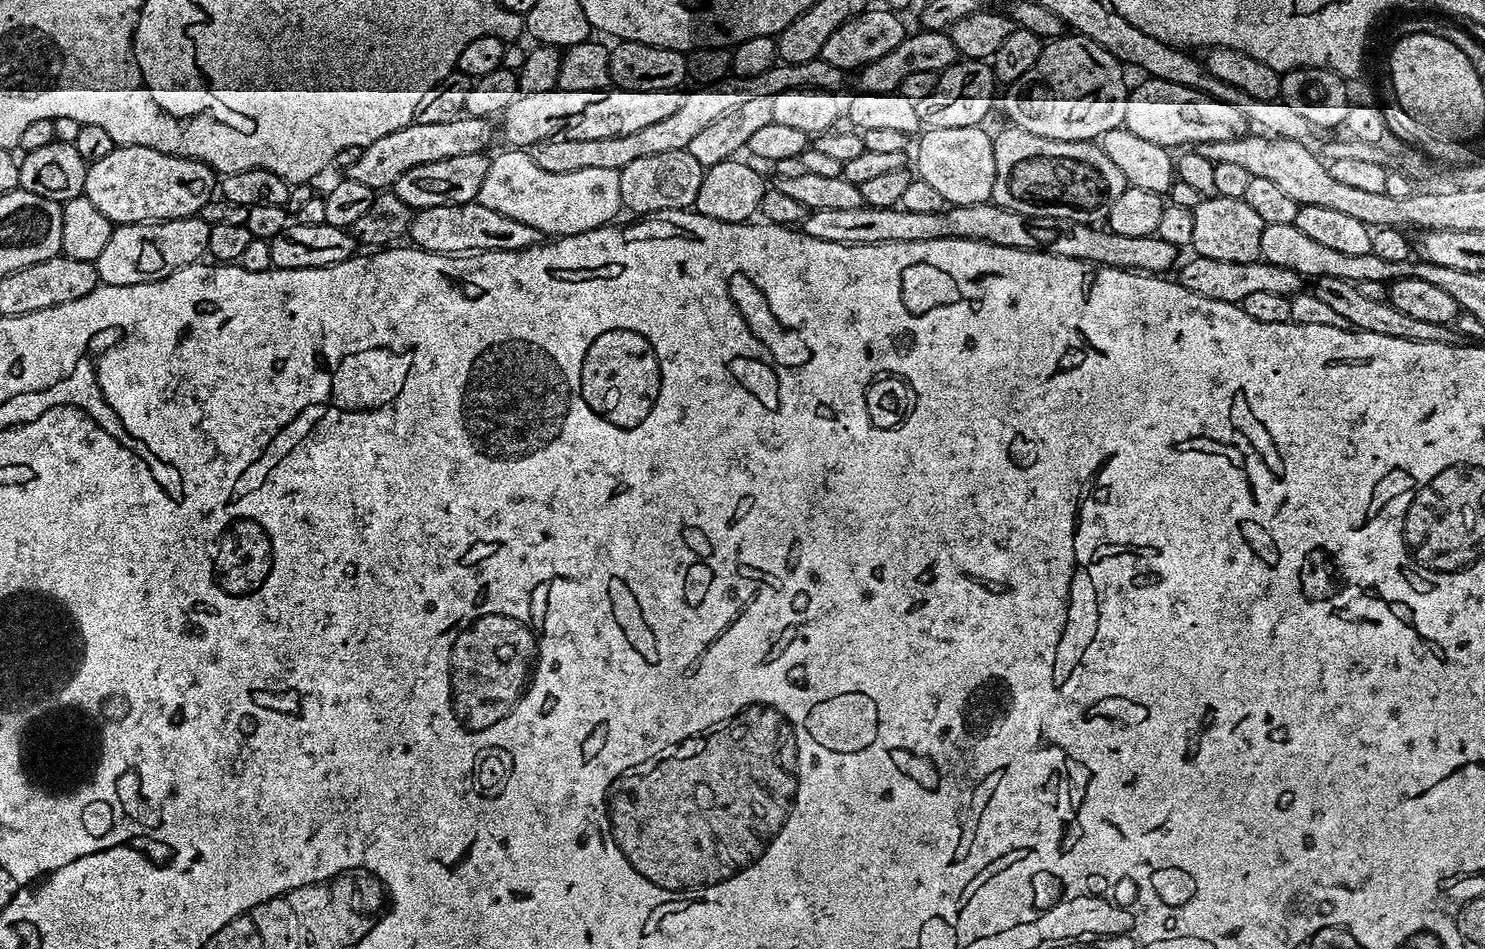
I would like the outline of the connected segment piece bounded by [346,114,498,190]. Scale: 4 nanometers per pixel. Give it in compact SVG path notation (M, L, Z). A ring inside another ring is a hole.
M461 114L454 122L422 122L417 124L415 122L402 126L402 130L394 130L394 134L386 134L386 138L378 138L378 142L370 142L364 148L359 149L355 153L356 161L354 166L346 169L347 179L354 182L363 182L365 186L370 186L373 190L388 190L391 189L394 182L398 182L398 178L402 178L402 174L406 174L406 170L414 170L414 166L426 166L426 162L442 162L442 158L458 158L458 154L474 154L475 152L484 152L492 144L492 135L497 135L498 128L495 123L487 116L470 116Z

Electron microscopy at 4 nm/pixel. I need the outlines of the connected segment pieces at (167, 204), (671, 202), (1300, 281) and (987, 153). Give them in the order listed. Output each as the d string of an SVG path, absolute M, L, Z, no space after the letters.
M125 144L110 150L106 158L88 165L83 196L90 198L114 226L177 220L203 213L212 192L217 191L218 176L208 164L185 156L162 154L150 146Z
M666 150L666 154L650 154L647 158L638 158L630 162L630 166L620 169L620 185L622 186L622 205L636 214L655 214L669 212L679 208L688 210L695 205L698 198L698 186L702 186L703 166L687 150Z
M1193 255L1193 260L1181 263L1178 283L1194 294L1202 294L1202 298L1214 298L1218 302L1241 304L1249 294L1263 290L1269 294L1282 294L1289 298L1305 287L1305 277L1299 276L1294 270L1286 270L1286 266L1274 266L1259 258L1250 262L1219 261L1218 258Z
M958 126L954 130L938 130L937 128L924 128L923 131L919 133L918 139L920 141L915 141L914 152L916 148L916 168L914 167L914 172L919 179L925 180L933 190L938 190L938 194L942 194L945 205L955 206L961 204L962 206L970 206L971 204L986 204L992 199L992 191L994 190L994 146L992 145L992 136L989 133L984 133L985 129L983 127L977 126L971 128L970 126Z

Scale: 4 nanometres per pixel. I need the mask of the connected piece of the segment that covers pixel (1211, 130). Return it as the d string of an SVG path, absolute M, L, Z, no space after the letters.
M1144 78L1128 93L1123 127L1128 128L1130 134L1138 134L1138 138L1146 138L1146 142L1158 142L1163 148L1180 150L1202 142L1226 142L1243 136L1249 122L1246 114L1242 114L1238 106L1230 106L1230 102L1218 102L1174 82Z

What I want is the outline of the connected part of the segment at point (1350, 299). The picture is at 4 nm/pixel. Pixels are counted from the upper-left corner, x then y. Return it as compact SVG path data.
M1315 277L1310 291L1326 306L1331 306L1335 312L1355 331L1370 334L1386 334L1386 338L1406 338L1406 342L1438 342L1439 344L1461 343L1462 336L1455 332L1455 327L1434 322L1422 322L1419 318L1410 318L1410 314L1402 314L1402 310L1394 310L1387 300L1374 302L1374 298L1365 298L1360 285L1351 284L1342 278Z

